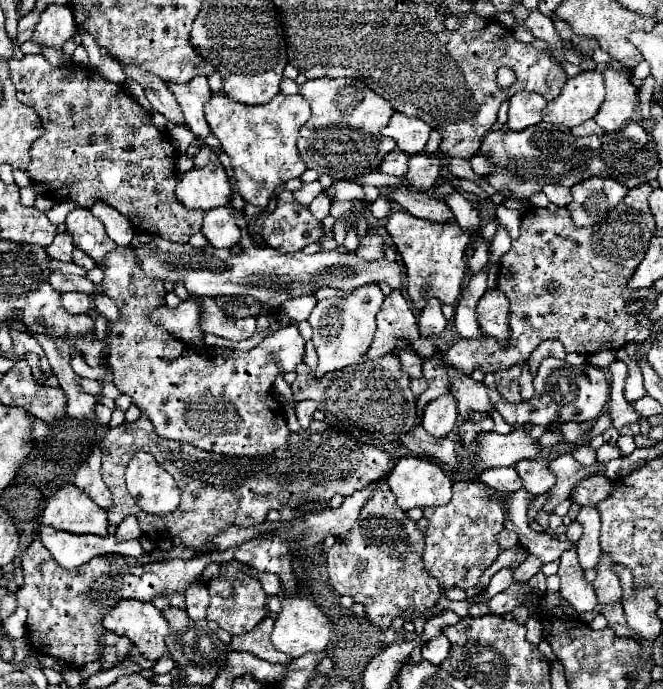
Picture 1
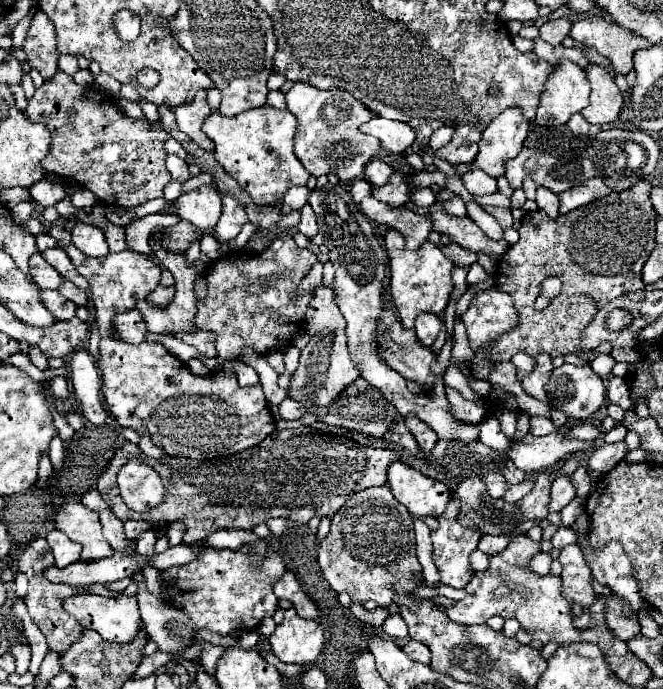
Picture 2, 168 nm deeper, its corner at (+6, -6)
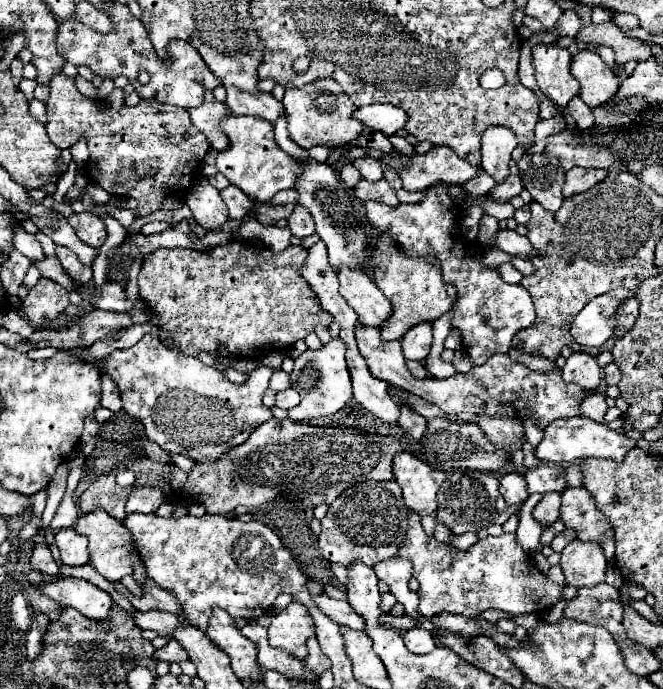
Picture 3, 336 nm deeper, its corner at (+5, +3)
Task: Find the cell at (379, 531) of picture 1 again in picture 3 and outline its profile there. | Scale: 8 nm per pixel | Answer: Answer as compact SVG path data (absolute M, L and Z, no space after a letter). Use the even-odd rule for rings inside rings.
M395 480L361 482L341 492L329 504L329 512L321 520L323 524L323 532L319 536L321 554L329 562L337 562L343 566L351 564L353 560L363 560L367 566L375 566L381 560L397 556L409 526L407 518L409 510L401 498L401 488Z

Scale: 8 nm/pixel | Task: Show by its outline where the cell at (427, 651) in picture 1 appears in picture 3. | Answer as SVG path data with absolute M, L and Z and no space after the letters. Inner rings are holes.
M413 628L413 630L407 630L403 634L403 640L405 640L405 646L409 652L413 654L427 654L435 648L435 640L431 636L431 632L427 632L425 628Z

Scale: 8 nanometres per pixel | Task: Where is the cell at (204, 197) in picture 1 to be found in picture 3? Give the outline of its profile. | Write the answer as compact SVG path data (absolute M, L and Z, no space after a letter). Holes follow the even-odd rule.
M205 178L191 186L185 200L187 206L191 208L195 222L205 230L219 230L229 220L227 206L223 204L219 190L215 190Z

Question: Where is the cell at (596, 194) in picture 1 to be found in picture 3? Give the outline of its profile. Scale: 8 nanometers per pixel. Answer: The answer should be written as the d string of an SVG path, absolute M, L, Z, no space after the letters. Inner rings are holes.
M575 166L567 172L563 196L573 196L573 194L579 194L579 192L585 192L591 186L595 186L597 182L601 182L605 176L607 176L607 170L597 170L597 168L589 170L589 168Z

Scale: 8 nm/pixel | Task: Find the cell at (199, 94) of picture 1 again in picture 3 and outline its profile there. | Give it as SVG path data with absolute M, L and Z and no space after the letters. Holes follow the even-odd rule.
M205 92L205 102L199 108L189 108L189 114L191 114L191 122L211 142L211 148L219 152L229 148L229 138L221 130L221 120L229 116L229 110L225 104L215 100L213 92Z

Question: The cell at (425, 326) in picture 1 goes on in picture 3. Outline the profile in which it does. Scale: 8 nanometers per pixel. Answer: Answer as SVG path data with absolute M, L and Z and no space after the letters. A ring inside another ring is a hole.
M423 322L423 324L413 326L401 338L401 346L407 360L425 360L431 348L431 324Z

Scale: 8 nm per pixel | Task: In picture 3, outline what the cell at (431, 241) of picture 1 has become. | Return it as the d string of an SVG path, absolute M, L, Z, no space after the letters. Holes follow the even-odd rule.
M383 234L379 238L381 254L371 258L371 270L375 284L383 290L387 298L391 298L391 316L387 324L383 324L381 336L383 340L401 340L403 334L421 322L433 322L443 316L455 304L455 286L443 284L439 264L431 264L425 258L407 258L397 248L391 248L391 240Z

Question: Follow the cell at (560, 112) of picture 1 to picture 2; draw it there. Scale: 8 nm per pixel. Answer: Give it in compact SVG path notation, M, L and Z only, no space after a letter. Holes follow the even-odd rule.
M564 61L548 77L540 107L536 113L536 125L564 125L576 113L590 103L590 83L584 69Z

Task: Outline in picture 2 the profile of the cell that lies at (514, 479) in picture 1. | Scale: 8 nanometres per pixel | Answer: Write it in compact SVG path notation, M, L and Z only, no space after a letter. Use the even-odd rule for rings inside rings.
M524 481L524 483L520 483L520 485L510 485L508 489L506 489L506 493L504 493L504 501L506 503L516 503L516 501L520 501L524 495L528 495L530 491L532 491L532 487L534 487L534 483L532 481Z

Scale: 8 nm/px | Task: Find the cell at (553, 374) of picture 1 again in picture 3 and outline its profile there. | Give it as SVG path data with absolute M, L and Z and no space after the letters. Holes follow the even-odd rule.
M573 352L561 368L561 378L565 382L579 384L585 390L595 390L601 382L601 368L595 356L587 352Z

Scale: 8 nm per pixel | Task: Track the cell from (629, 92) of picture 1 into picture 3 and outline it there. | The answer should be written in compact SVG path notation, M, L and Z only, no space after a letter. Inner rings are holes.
M581 50L571 58L571 74L581 84L579 96L591 108L605 104L619 88L619 80L613 70L591 50Z

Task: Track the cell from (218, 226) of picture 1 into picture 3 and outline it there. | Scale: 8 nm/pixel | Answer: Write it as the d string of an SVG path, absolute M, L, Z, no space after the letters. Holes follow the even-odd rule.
M227 186L227 188L221 190L219 194L221 194L223 202L225 202L227 208L229 208L229 218L241 220L241 218L249 212L249 208L253 206L253 200L251 200L249 196L245 196L245 194L243 194L239 188L235 188L235 186Z

